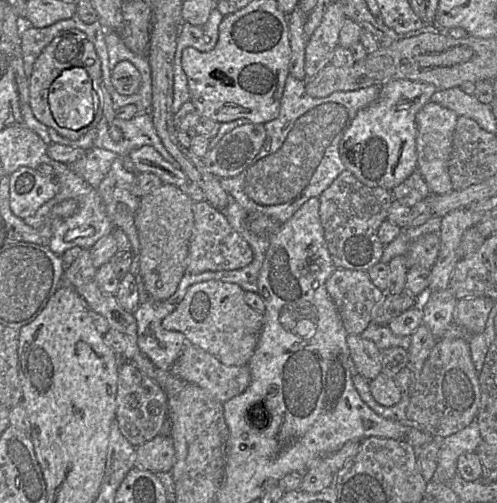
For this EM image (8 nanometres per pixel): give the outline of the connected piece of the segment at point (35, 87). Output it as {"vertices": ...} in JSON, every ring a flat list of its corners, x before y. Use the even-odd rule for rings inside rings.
{"vertices":[[68,29,60,32,40,53,33,64,33,70,29,78,29,105,35,118,47,126,48,128,53,128,62,137,77,140,91,129,96,128,100,122,103,114,103,89,104,83,102,78,101,62,95,51,93,43,88,39,87,35,78,29],[83,67,89,74,94,90,96,91,95,97,95,115,93,121,81,128,76,128,75,126,66,126,66,128,61,128,55,126,55,120,52,115,48,95,52,83,55,79,65,70]]}

